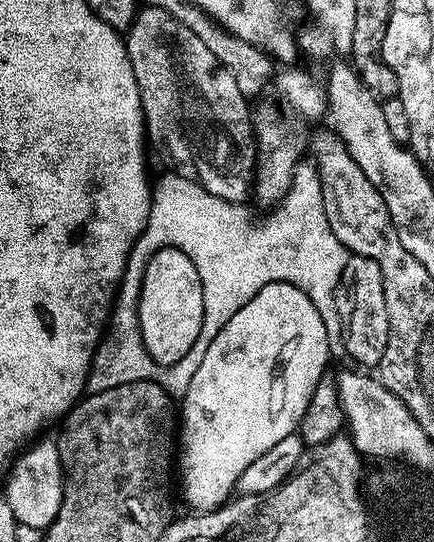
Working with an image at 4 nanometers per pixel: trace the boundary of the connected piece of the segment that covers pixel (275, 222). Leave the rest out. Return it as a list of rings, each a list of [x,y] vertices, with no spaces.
[[[166,172],[156,180],[150,198],[149,220],[136,244],[140,252],[142,248],[143,257],[146,258],[154,256],[161,248],[175,248],[184,252],[194,263],[203,287],[203,325],[200,326],[200,332],[186,354],[165,366],[160,366],[152,354],[145,350],[133,352],[130,349],[139,347],[137,335],[124,337],[122,344],[111,350],[107,360],[102,354],[95,355],[88,377],[90,392],[103,392],[105,388],[117,384],[153,378],[171,394],[185,393],[192,374],[196,374],[196,366],[200,366],[208,346],[228,322],[228,318],[232,318],[236,310],[256,298],[256,294],[269,284],[296,285],[310,299],[312,306],[316,306],[327,334],[341,333],[336,293],[344,266],[332,262],[340,262],[340,256],[334,254],[348,253],[340,250],[312,250],[320,248],[318,232],[316,238],[312,238],[312,232],[298,230],[304,228],[304,224],[298,222],[302,220],[302,210],[304,207],[310,210],[314,206],[312,202],[316,202],[315,185],[294,182],[289,194],[270,212],[272,214],[266,221],[254,221],[250,220],[246,206],[230,204],[202,187],[197,179],[186,176],[178,172]]]

